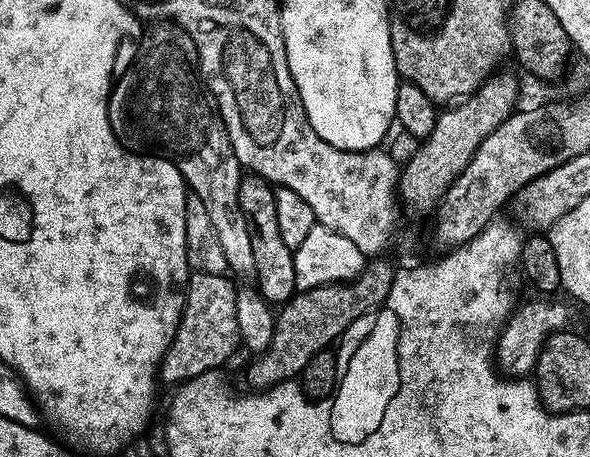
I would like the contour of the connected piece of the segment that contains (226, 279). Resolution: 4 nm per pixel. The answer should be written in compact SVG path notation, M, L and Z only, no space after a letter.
M193 272L186 285L186 304L182 306L182 320L174 334L172 345L166 351L160 368L160 379L163 384L181 384L187 379L194 379L203 375L205 371L218 371L221 363L226 363L234 355L234 350L239 350L238 326L236 325L236 297L239 288L234 287L235 280L229 274L217 275L216 273Z

